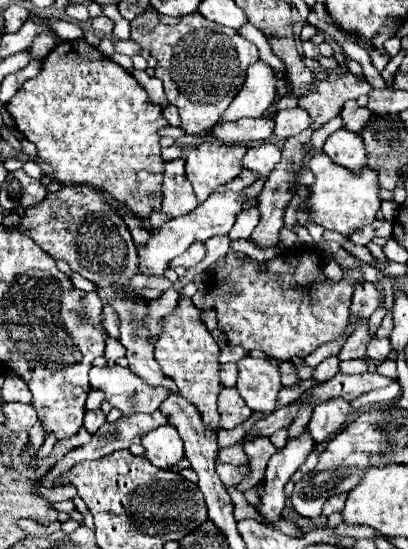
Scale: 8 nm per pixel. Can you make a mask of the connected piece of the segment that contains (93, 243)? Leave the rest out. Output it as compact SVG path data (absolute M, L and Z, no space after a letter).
M88 184L62 186L58 192L46 194L40 204L26 208L22 224L16 230L20 232L20 228L30 230L30 238L34 238L34 242L38 242L52 258L66 260L74 272L90 280L98 288L98 296L104 300L104 304L114 308L118 314L120 342L128 350L126 358L130 362L130 370L150 386L176 390L174 380L170 380L170 376L158 368L158 362L154 360L152 334L144 326L150 300L140 294L128 294L122 284L122 280L132 280L132 276L136 276L138 254L126 222L106 194Z

